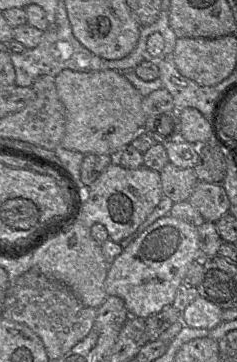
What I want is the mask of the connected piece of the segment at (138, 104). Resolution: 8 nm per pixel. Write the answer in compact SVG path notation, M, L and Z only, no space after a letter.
M69 69L61 71L57 76L55 76L55 85L57 95L64 105L65 108L65 133L60 142L60 145L72 151L80 152L84 155L86 154L103 154L109 156L115 156L115 161L117 155L128 145L131 144L133 138L143 129L145 122L145 115L142 111L142 99L143 96L138 92L138 90L125 78L125 76L117 70L102 70L102 71L90 71L90 72L75 72Z

